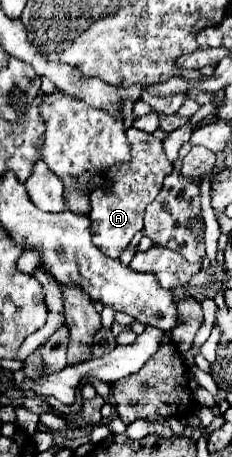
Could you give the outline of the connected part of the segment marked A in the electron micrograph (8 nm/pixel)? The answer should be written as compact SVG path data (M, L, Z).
M137 128L127 130L127 138L131 144L131 160L127 164L111 166L105 174L105 186L91 190L91 234L93 244L107 254L109 258L119 258L121 252L127 248L129 240L143 228L143 212L147 204L155 200L163 186L163 178L173 170L173 164L165 158L161 140L153 134L147 134Z

